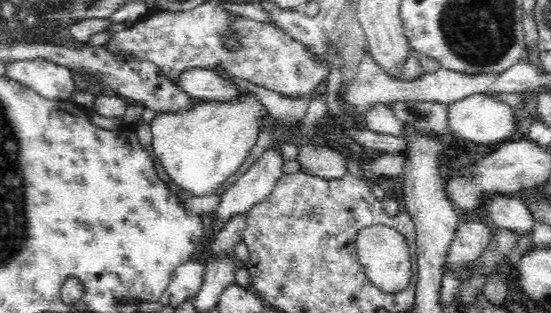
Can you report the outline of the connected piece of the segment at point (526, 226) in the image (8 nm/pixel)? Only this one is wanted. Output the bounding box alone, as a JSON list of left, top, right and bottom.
[483,193,533,238]

